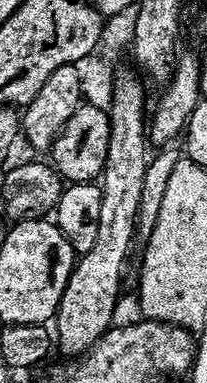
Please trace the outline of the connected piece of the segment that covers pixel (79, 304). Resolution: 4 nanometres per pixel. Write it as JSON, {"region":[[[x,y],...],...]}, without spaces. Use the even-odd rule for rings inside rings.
{"region":[[[116,68],[112,101],[107,108],[110,138],[104,170],[98,177],[102,194],[98,235],[94,246],[90,246],[90,250],[77,259],[66,282],[66,290],[62,290],[54,317],[55,343],[68,358],[75,358],[93,348],[98,338],[113,327],[112,315],[116,312],[116,299],[120,296],[124,259],[128,251],[134,248],[136,215],[142,202],[142,178],[146,178],[148,169],[150,141],[146,131],[146,108],[144,112],[145,81],[129,68]]]}

